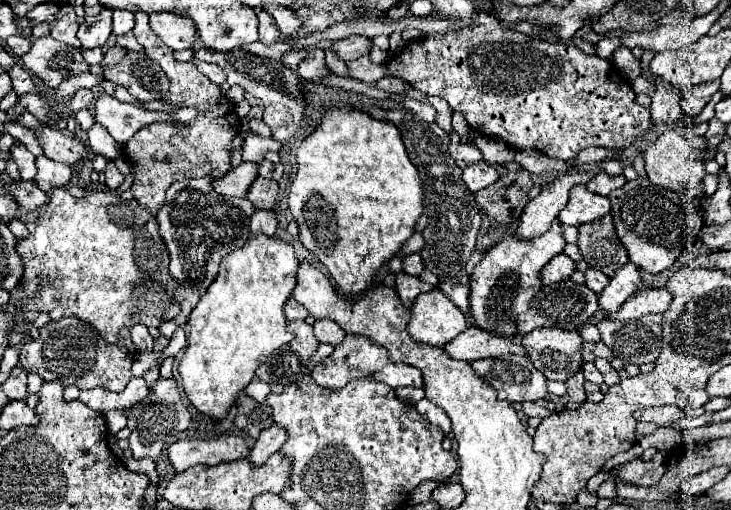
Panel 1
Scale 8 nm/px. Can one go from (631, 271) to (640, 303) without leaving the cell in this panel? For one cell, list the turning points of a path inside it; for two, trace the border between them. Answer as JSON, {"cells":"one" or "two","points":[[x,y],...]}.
{"cells":"two","points":[[606,314],[615,313],[616,311],[619,311],[619,308],[627,301],[627,298],[634,296],[636,293],[638,293],[639,290],[641,290]]}

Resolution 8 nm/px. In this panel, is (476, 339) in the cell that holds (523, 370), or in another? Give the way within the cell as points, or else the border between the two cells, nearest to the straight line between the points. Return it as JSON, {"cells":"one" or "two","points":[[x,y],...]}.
{"cells":"two","points":[[471,363],[475,360],[482,360],[485,358],[498,358],[507,354],[527,355]]}

